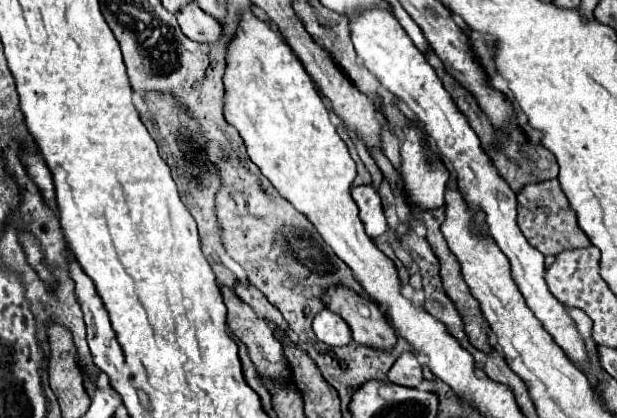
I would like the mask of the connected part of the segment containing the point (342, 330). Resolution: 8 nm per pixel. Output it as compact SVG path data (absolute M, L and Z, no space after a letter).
M324 309L320 311L316 317L314 317L314 323L312 323L312 329L316 333L316 337L334 347L334 345L346 345L352 341L352 335L350 335L350 327L346 325L346 321L340 317L340 315L334 315L332 311Z

